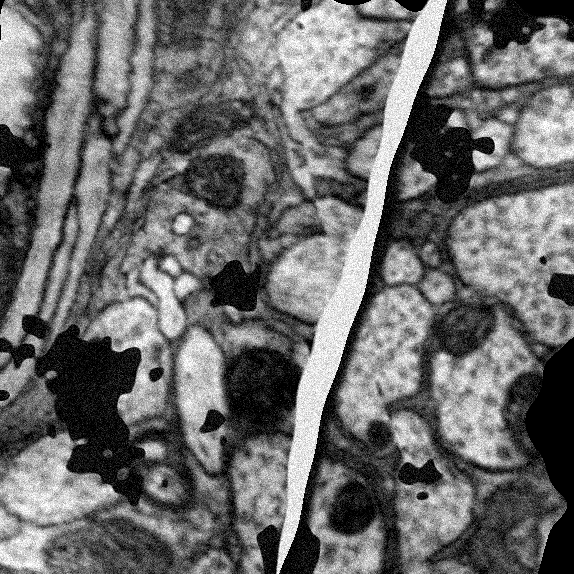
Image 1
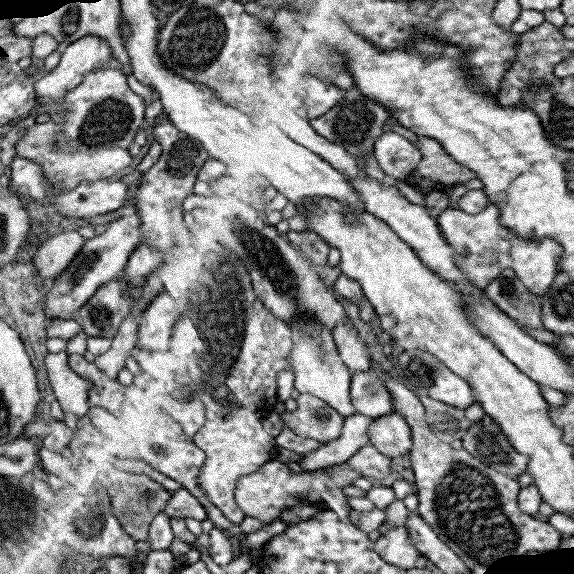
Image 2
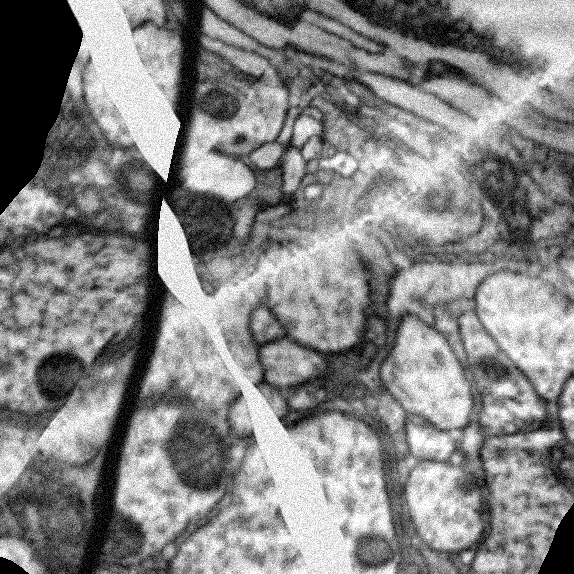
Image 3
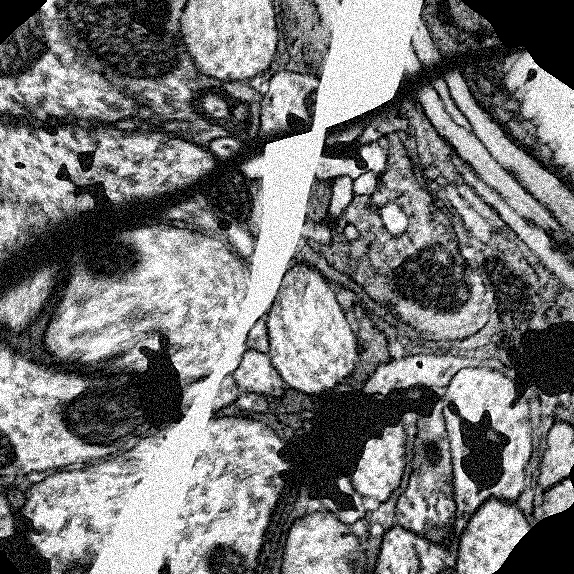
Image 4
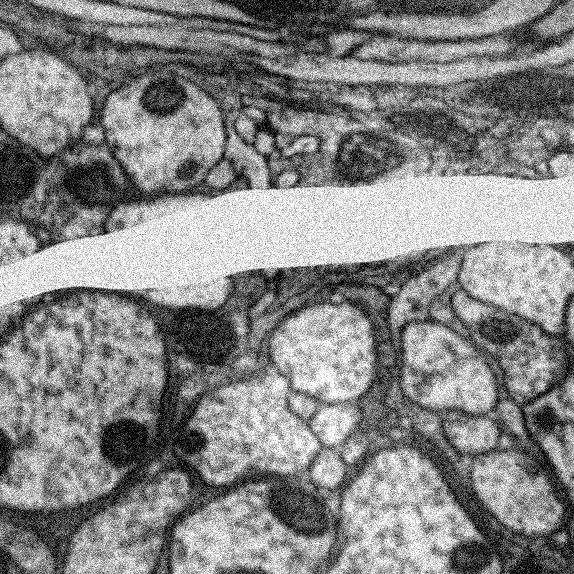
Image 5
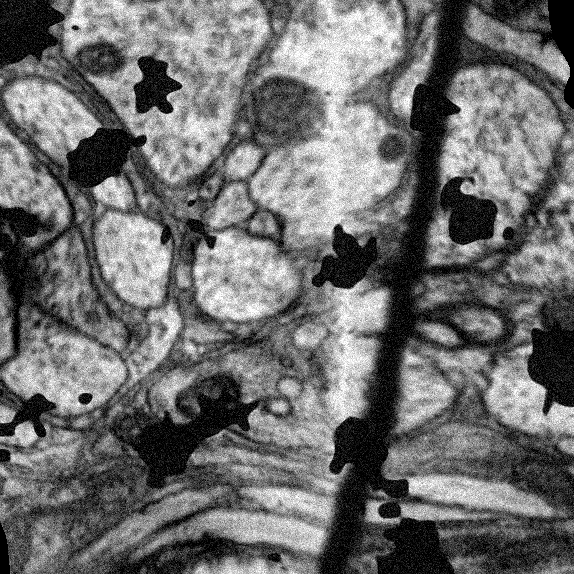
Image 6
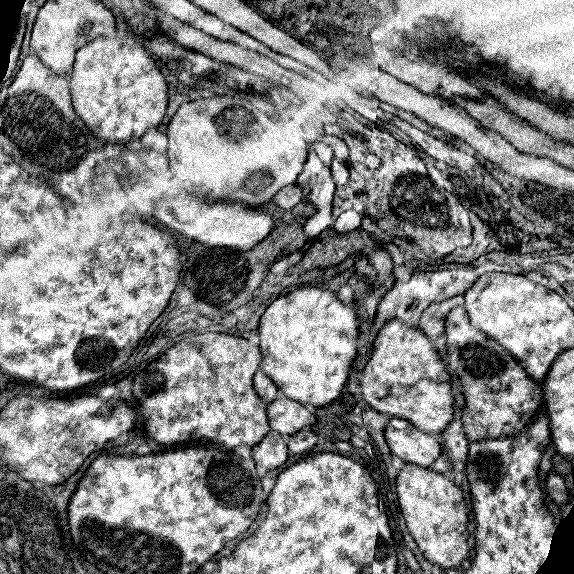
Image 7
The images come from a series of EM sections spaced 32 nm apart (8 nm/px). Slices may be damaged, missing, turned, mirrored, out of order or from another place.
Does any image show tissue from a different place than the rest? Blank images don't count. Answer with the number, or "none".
2

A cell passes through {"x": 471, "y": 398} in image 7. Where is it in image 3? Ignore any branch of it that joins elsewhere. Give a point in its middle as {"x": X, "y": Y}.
{"x": 514, "y": 410}

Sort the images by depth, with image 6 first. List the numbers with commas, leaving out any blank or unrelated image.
6, 1, 4, 3, 5, 7

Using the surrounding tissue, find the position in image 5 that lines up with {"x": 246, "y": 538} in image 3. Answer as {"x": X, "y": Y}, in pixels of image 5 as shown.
{"x": 376, "y": 565}

